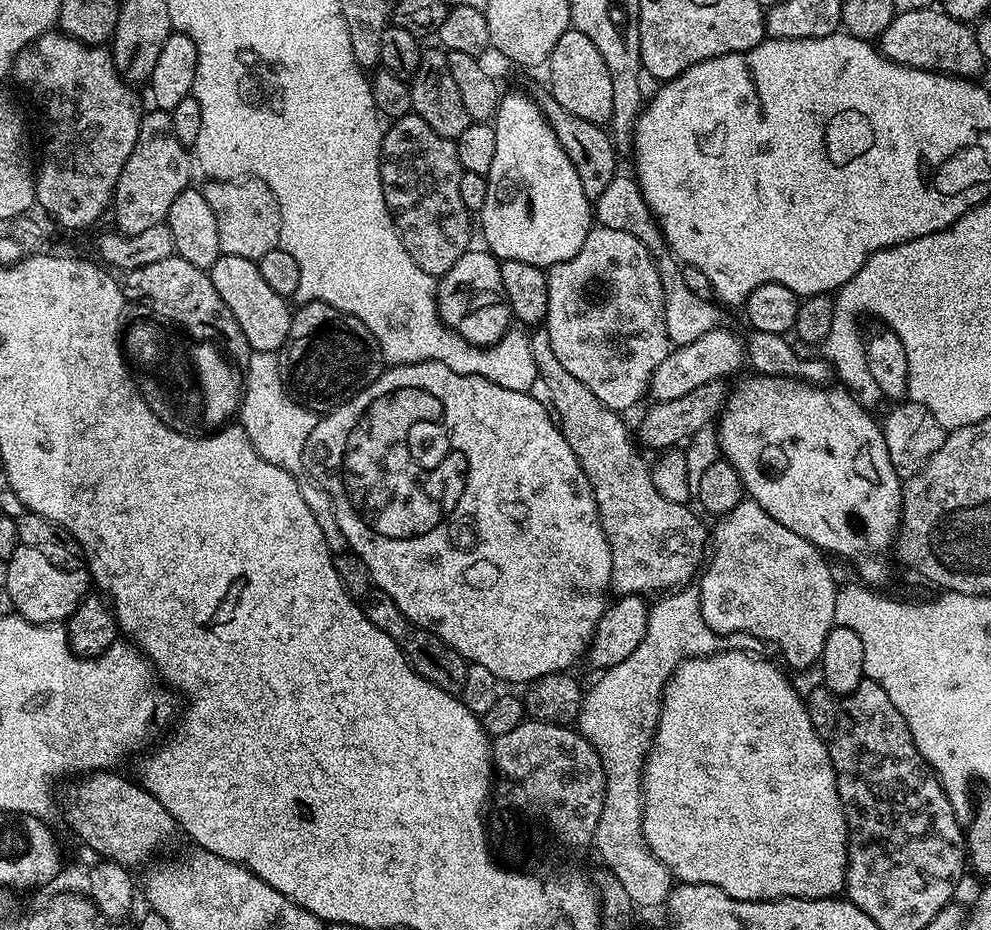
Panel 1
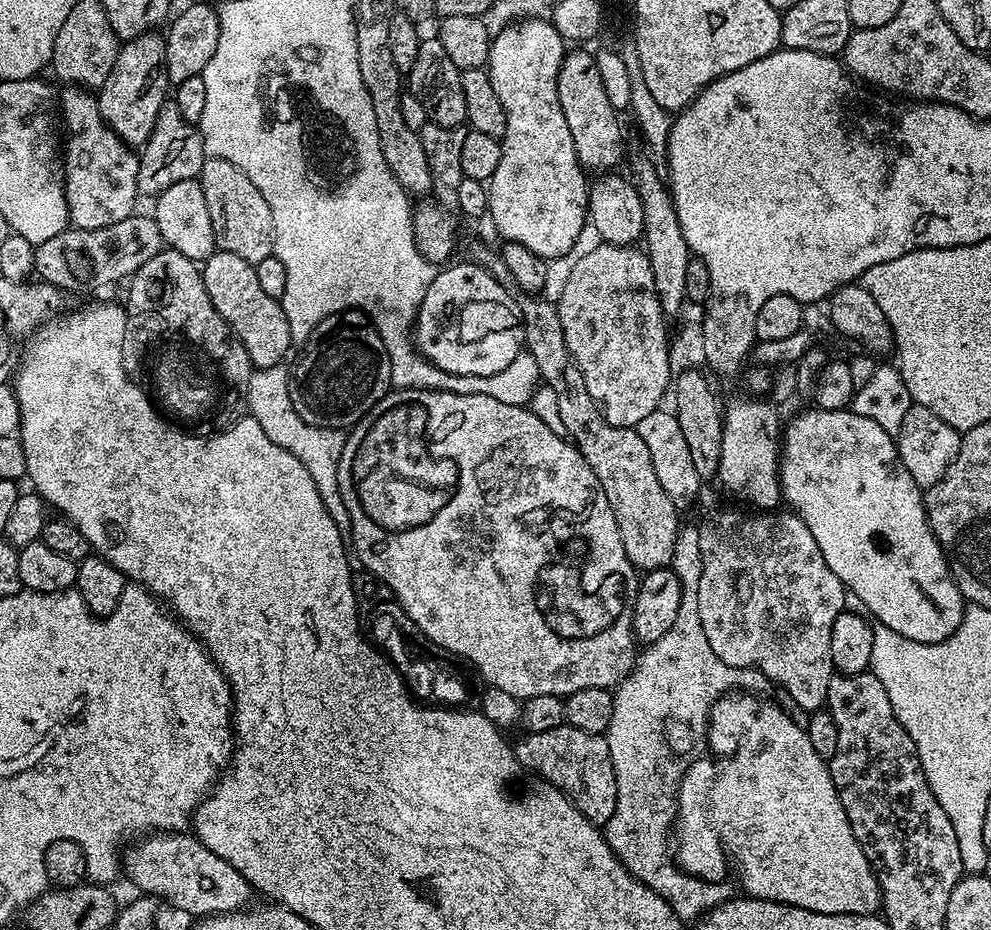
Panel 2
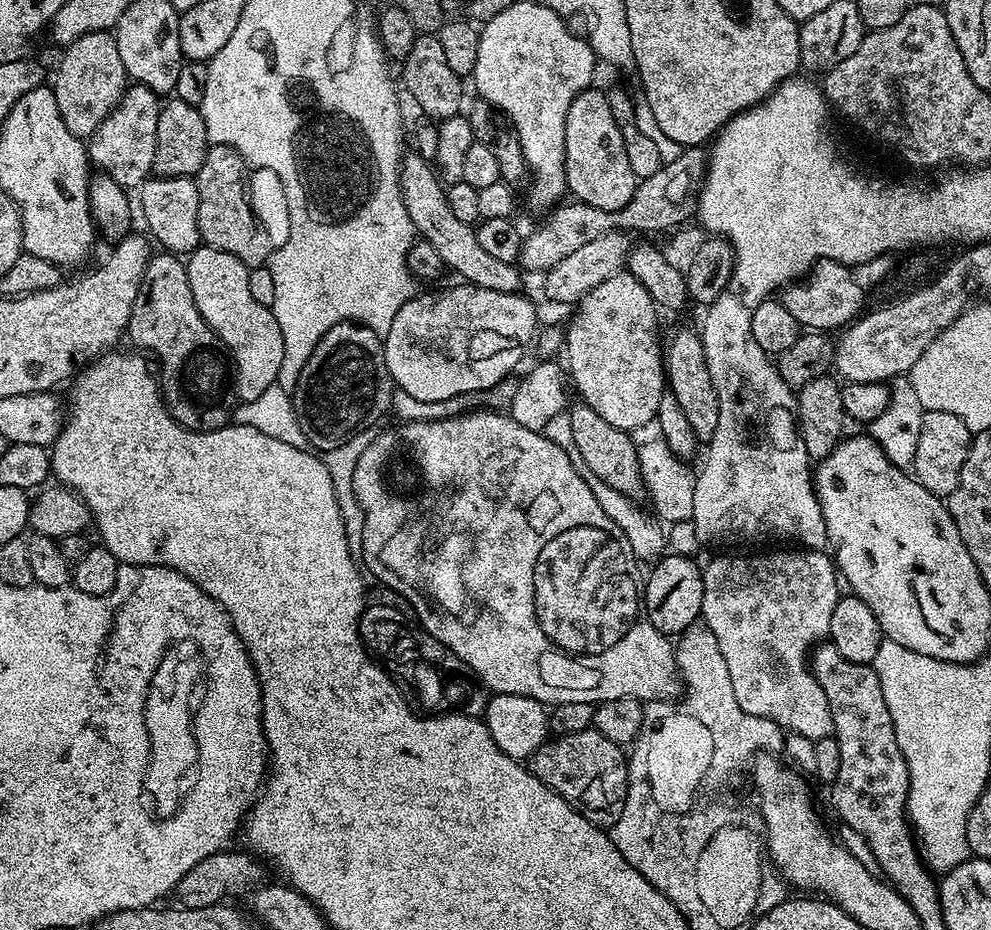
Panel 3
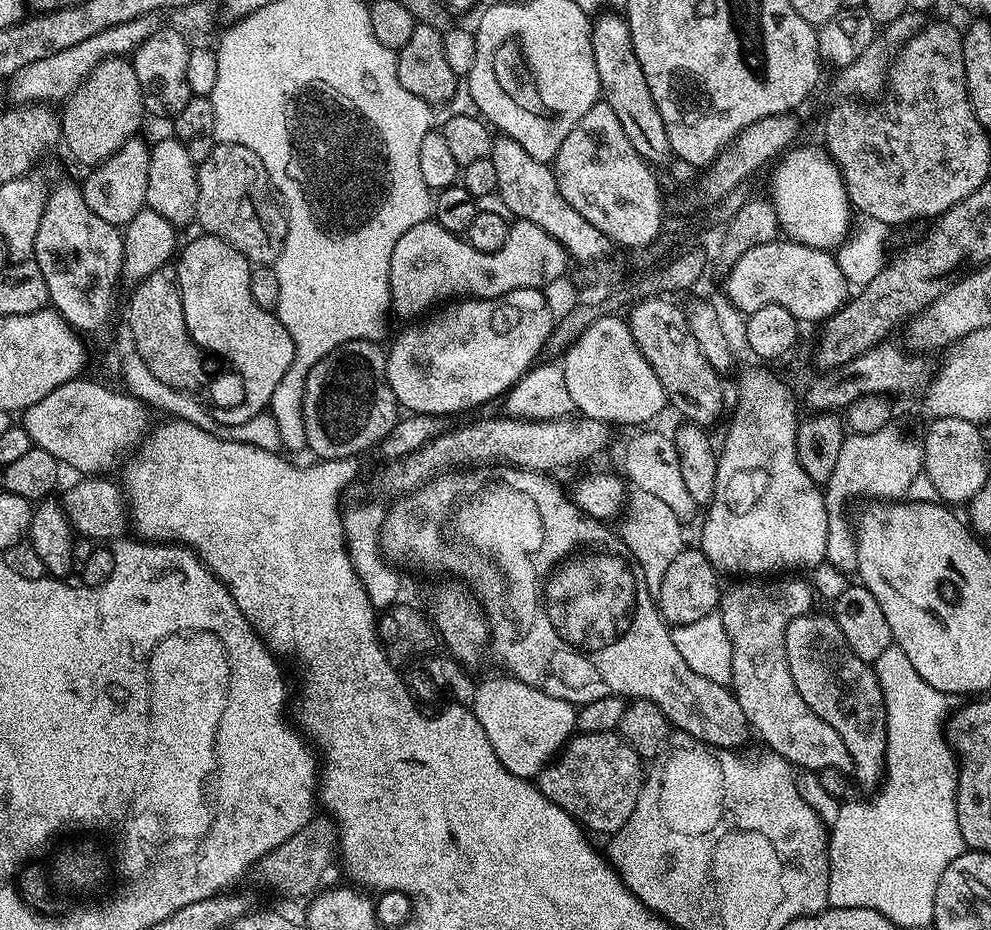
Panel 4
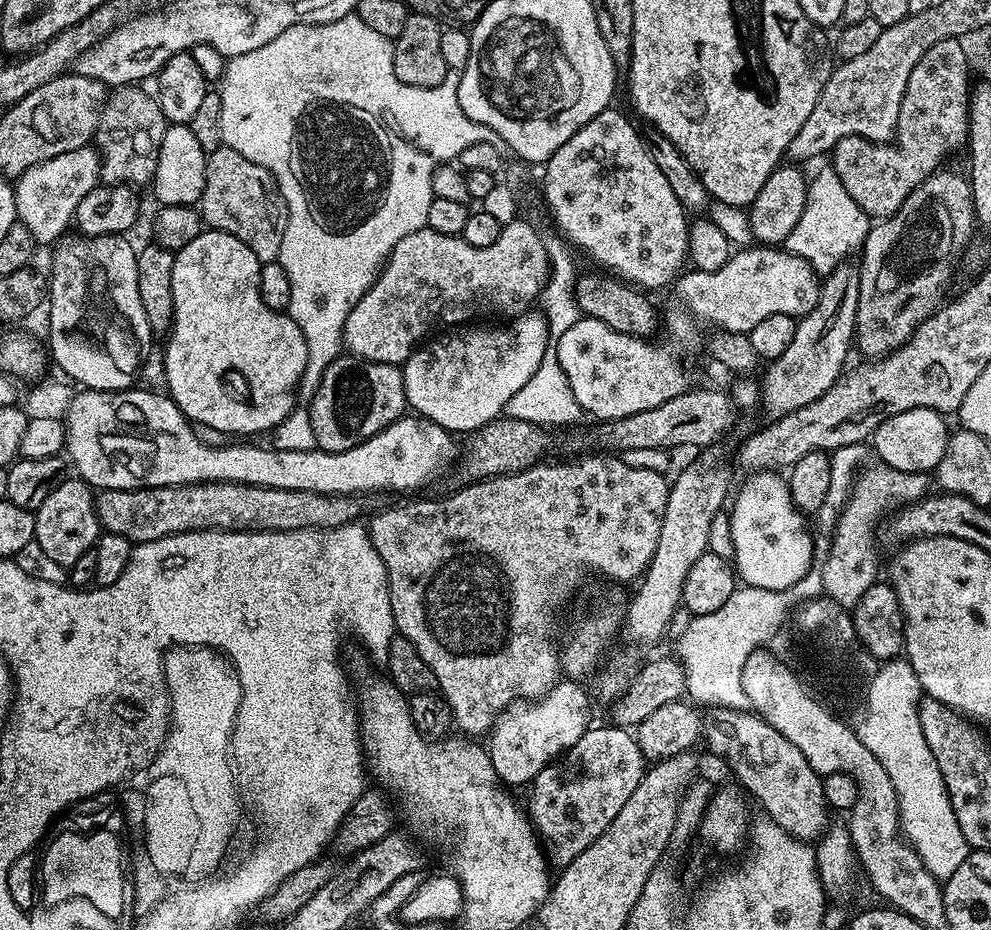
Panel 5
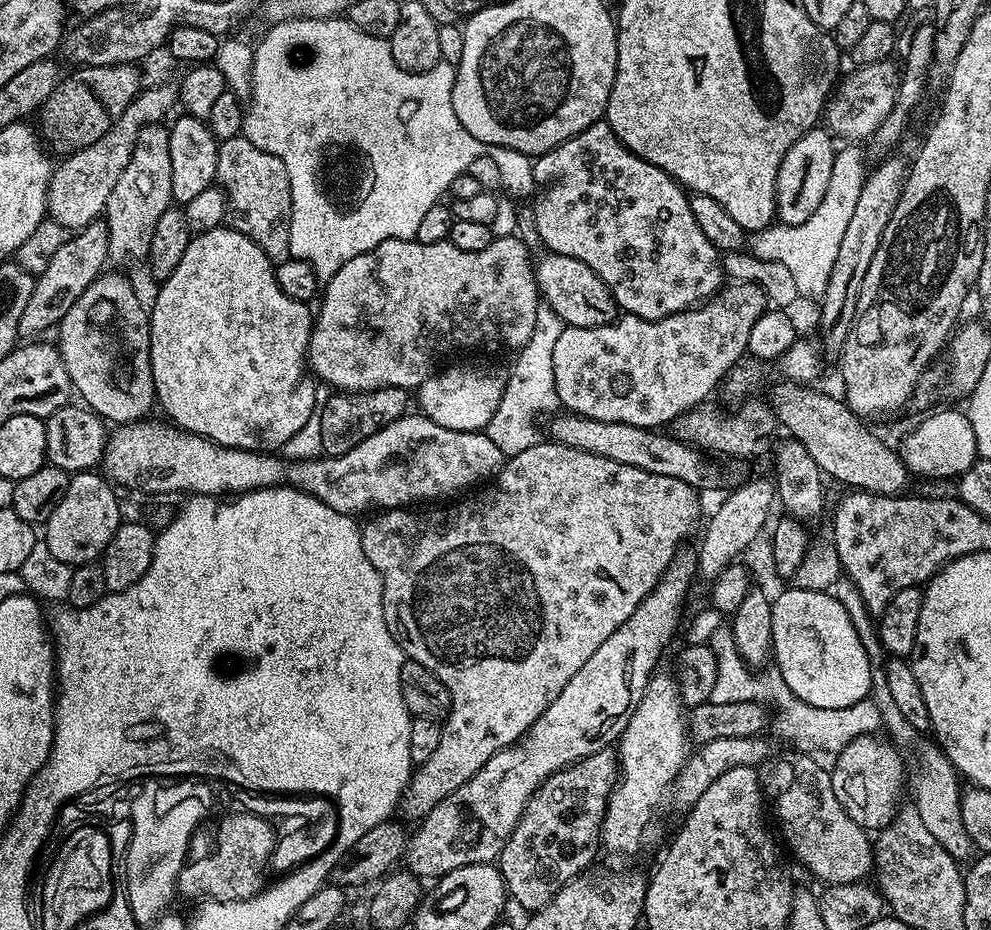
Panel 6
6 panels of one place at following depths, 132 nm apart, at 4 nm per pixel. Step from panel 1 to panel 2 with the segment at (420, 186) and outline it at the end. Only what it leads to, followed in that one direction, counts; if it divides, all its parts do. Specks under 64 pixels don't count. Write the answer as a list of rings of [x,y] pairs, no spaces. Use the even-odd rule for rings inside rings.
[[[429,122],[422,125],[418,131],[430,166],[432,190],[430,198],[421,199],[412,209],[414,238],[424,258],[429,260],[433,266],[444,266],[453,259],[452,251],[456,248],[456,227],[462,223],[462,217],[458,211],[458,182],[464,180],[462,138],[465,129],[463,127],[443,128]]]

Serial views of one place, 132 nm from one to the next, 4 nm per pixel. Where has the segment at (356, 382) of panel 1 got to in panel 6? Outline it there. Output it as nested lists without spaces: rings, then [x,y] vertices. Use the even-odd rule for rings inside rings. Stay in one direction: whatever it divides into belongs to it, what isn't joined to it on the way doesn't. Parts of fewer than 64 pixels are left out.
[[[379,388],[373,392],[336,392],[319,409],[322,422],[322,453],[324,456],[346,454],[358,442],[370,438],[390,422],[409,411],[407,388]]]

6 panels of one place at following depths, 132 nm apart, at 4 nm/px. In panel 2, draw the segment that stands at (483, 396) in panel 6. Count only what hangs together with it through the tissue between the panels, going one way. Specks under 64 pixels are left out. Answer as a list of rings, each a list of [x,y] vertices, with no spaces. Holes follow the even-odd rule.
[[[465,262],[465,264],[449,263],[447,266],[441,267],[437,271],[436,277],[430,282],[430,290],[426,290],[426,298],[422,298],[422,306],[416,315],[414,325],[414,343],[420,349],[420,355],[423,356],[429,364],[438,366],[438,370],[449,372],[455,376],[493,376],[502,370],[506,370],[506,366],[510,366],[510,362],[514,362],[514,358],[524,348],[524,323],[520,321],[520,311],[516,305],[516,296],[507,288],[503,288],[494,277],[492,277],[485,268],[480,264]]]

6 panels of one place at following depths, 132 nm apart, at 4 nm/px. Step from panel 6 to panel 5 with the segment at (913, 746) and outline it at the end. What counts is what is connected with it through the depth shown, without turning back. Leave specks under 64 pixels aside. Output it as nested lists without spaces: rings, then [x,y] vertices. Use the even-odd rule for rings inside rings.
[[[881,462],[867,465],[855,477],[850,499],[838,518],[831,535],[830,548],[821,561],[823,564],[820,564],[822,591],[825,597],[850,610],[858,604],[862,594],[877,583],[876,562],[870,536],[874,522],[884,514],[886,516],[893,510],[904,507],[905,504],[923,499],[929,491],[928,480],[930,484],[929,475],[925,472],[900,472]]]

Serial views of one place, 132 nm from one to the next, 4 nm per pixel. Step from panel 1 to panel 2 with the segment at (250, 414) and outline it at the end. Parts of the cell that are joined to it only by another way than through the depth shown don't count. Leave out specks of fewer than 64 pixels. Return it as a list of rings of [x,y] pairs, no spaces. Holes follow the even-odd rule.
[[[278,363],[272,368],[257,368],[253,371],[248,383],[247,411],[258,422],[258,426],[266,430],[266,438],[270,438],[270,442],[278,442],[282,450],[290,450],[290,454],[294,454],[294,458],[298,458],[298,462],[310,470],[314,484],[318,486],[318,494],[322,494],[322,502],[336,519],[336,525],[341,530],[351,529],[350,514],[346,510],[346,502],[342,502],[342,490],[338,486],[338,464],[342,458],[345,433],[339,428],[310,426],[300,417],[290,398],[290,372],[284,367],[283,363]]]

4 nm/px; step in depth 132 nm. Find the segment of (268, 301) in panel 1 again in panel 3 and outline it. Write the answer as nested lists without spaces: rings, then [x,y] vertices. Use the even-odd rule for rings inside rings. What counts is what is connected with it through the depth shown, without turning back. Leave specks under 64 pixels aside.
[[[207,246],[195,248],[187,257],[186,267],[198,314],[202,314],[210,330],[230,353],[239,399],[254,402],[254,398],[259,398],[276,383],[278,370],[282,367],[282,330],[278,330],[272,309],[262,306],[262,302],[250,295],[248,267],[234,258],[234,254],[226,254],[226,250]]]

